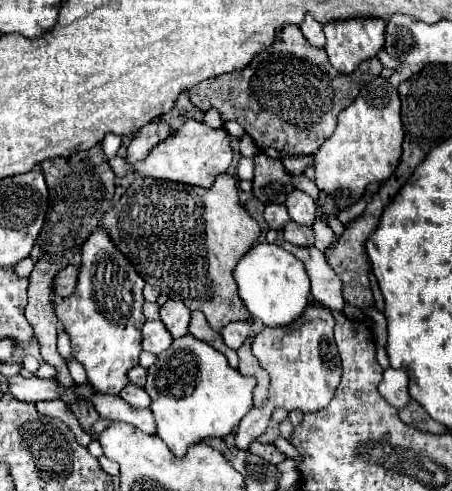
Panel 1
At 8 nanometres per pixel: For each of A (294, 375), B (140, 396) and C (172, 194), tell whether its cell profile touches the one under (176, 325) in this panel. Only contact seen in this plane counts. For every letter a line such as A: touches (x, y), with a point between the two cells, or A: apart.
A: apart
B: apart
C: touches (182, 302)

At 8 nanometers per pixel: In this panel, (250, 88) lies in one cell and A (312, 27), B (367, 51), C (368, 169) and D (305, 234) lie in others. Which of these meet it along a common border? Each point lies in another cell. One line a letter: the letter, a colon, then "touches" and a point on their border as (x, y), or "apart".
A: touches (308, 41)
B: touches (331, 63)
C: touches (325, 140)
D: apart

